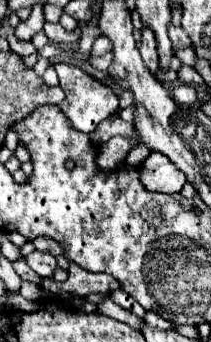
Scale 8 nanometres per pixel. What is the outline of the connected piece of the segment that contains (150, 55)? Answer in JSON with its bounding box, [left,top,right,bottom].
[141,27,159,71]

